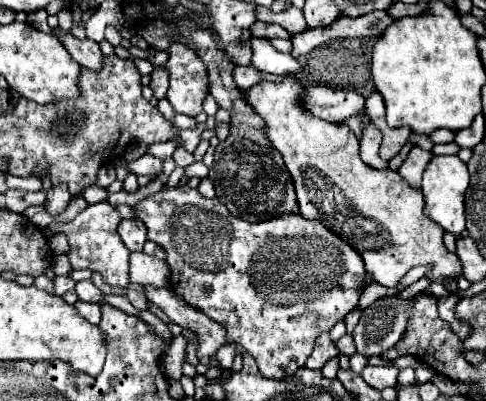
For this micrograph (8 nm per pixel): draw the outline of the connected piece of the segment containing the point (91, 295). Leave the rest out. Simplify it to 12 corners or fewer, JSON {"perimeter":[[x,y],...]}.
{"perimeter":[[79,281],[81,301],[101,303],[103,293],[91,281]]}

